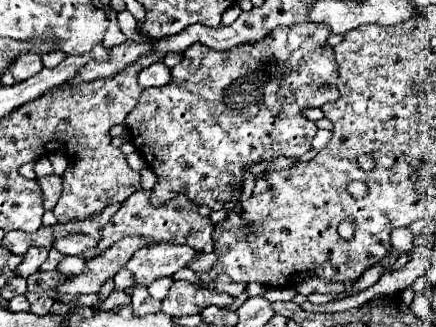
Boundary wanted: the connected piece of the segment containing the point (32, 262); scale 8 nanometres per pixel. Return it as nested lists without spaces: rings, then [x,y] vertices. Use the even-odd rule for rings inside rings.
[[[30,248],[28,254],[24,256],[24,260],[18,264],[16,274],[18,274],[20,278],[26,278],[28,274],[34,274],[46,258],[48,258],[48,250],[46,250],[46,248],[42,248],[42,250],[40,250],[40,248]]]

